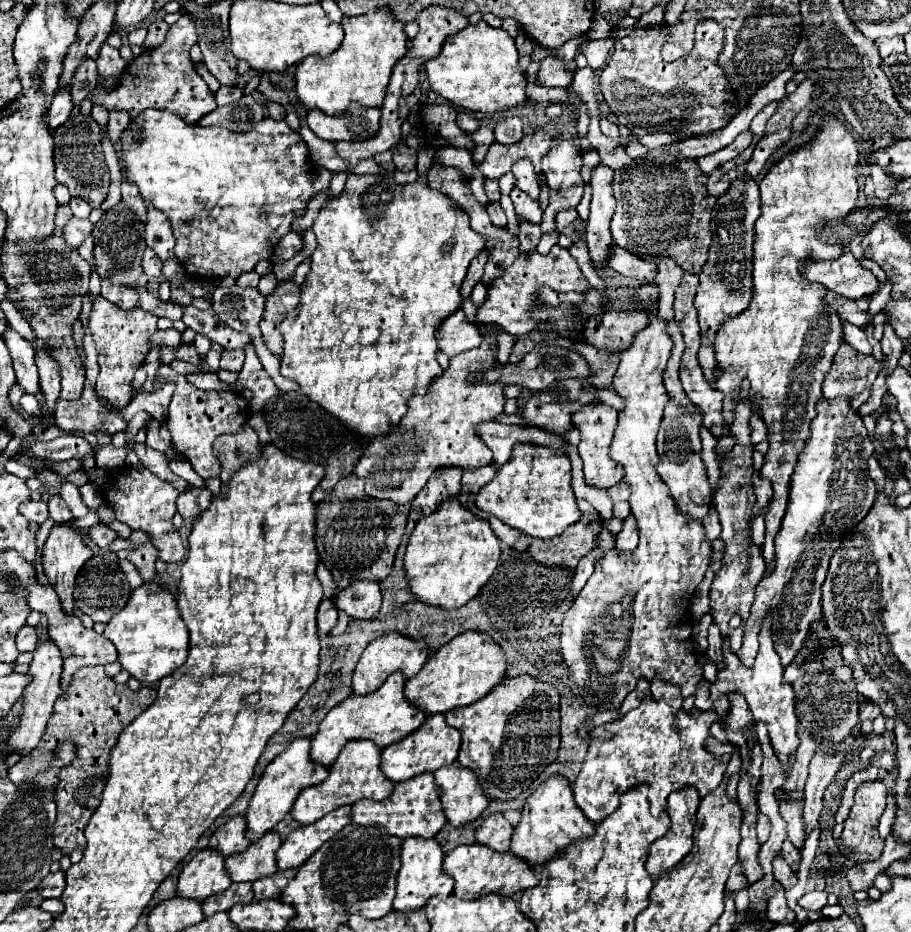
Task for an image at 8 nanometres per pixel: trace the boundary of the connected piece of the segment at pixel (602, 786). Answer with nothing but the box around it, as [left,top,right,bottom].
[573,698,731,824]

